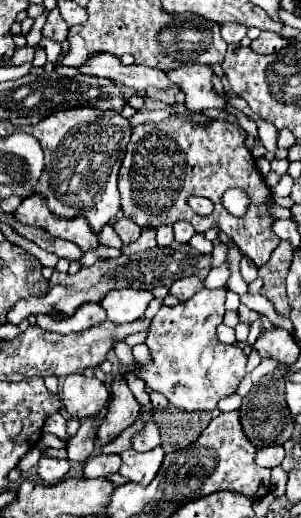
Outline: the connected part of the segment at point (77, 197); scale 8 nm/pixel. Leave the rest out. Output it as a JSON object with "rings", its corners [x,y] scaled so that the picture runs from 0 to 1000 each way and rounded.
{"rings":[[[299,205],[179,216],[179,220],[140,228],[126,239],[93,243],[86,255],[106,259],[133,274],[146,301],[153,301],[153,320],[146,320],[146,332],[140,332],[133,351],[120,355],[113,371],[159,382],[159,398],[179,413],[193,413],[206,421],[246,421],[259,413],[279,413],[286,425],[299,429],[306,444],[332,448],[346,432],[379,429],[379,421],[399,405],[385,344],[392,344],[392,324],[399,324],[412,293],[419,293],[419,278],[432,270],[432,251],[439,251],[439,243],[392,216],[379,216],[379,212],[326,216],[319,208],[299,208]]]}

